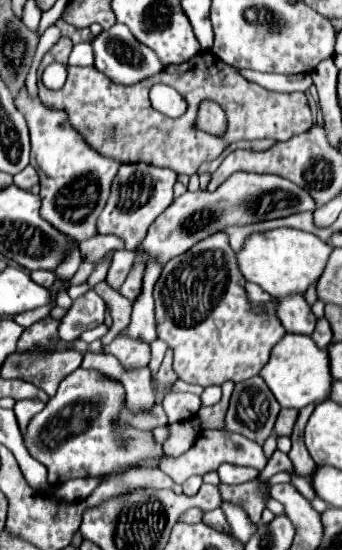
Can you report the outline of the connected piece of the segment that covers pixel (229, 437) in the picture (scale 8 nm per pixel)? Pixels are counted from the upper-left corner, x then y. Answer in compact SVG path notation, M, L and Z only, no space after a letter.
M202 431L192 445L192 475L204 475L222 463L264 469L266 457L260 445L230 431Z

